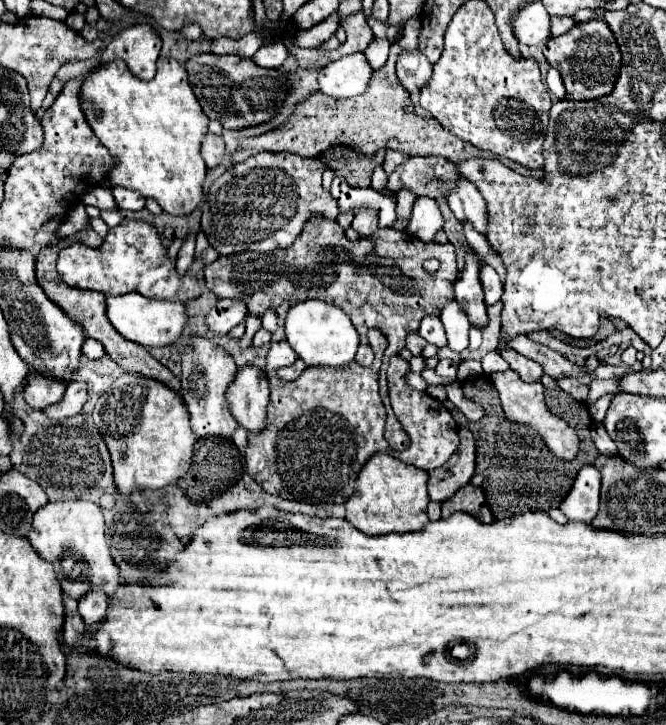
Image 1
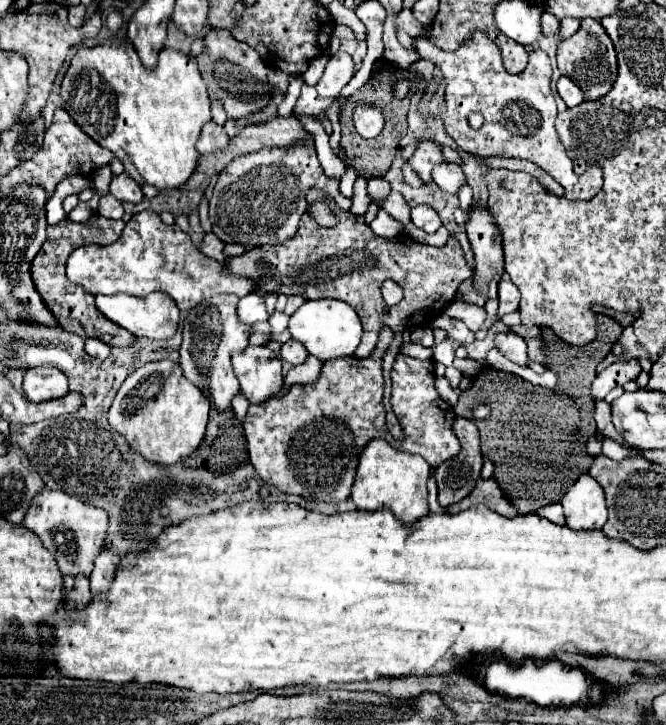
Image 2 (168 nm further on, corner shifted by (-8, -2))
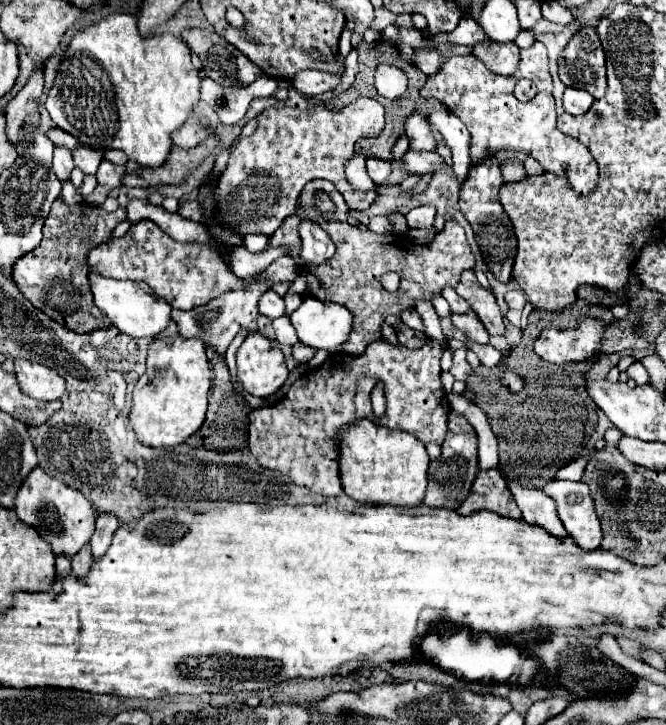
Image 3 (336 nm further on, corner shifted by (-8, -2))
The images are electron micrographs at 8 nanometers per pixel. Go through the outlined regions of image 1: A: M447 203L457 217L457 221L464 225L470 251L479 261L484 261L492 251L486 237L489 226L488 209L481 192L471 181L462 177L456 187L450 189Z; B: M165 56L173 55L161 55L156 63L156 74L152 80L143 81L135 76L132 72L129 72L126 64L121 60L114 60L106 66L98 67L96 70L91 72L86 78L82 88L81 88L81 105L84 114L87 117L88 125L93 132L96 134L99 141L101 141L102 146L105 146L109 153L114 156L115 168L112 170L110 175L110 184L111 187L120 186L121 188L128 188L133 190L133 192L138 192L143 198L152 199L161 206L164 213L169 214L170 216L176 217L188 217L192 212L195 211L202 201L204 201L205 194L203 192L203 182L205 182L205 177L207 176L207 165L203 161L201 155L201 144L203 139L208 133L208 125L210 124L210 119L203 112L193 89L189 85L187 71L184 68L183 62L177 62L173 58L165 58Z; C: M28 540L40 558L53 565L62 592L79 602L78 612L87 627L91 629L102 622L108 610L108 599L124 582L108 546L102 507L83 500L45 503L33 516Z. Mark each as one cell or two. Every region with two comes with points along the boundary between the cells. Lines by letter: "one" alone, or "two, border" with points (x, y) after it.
A: two, border (464, 225), (470, 224), (485, 235)
B: one
C: two, border (108, 598), (102, 589), (95, 587), (91, 588), (77, 600)

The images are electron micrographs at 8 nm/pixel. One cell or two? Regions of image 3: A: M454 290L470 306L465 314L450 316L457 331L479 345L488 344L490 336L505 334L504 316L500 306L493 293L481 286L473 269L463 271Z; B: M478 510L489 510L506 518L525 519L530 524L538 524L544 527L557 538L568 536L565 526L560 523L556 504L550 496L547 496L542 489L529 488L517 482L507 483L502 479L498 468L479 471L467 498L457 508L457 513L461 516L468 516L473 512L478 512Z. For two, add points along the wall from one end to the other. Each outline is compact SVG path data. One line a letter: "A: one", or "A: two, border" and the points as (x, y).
A: two, border (470, 309), (480, 319), (490, 335)
B: two, border (508, 483), (508, 488), (520, 510), (522, 518)

